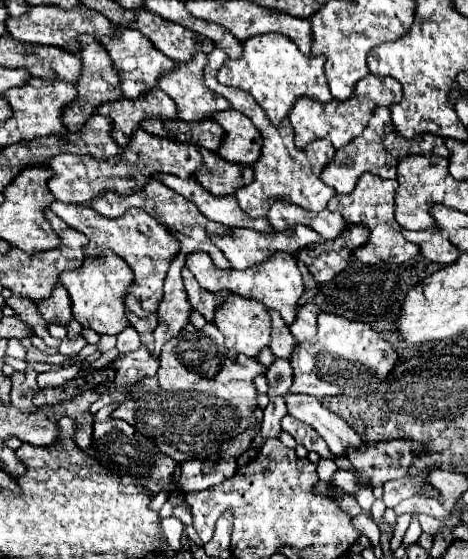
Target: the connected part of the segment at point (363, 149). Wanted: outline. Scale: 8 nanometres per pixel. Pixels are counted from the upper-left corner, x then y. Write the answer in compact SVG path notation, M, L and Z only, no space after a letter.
M377 109L369 121L369 125L363 129L363 133L359 137L355 137L349 145L341 147L335 153L335 159L329 167L323 169L321 173L321 181L325 181L327 185L331 185L337 193L351 193L357 179L363 173L373 173L381 179L395 179L397 171L395 167L399 165L399 159L403 155L441 155L441 157L449 157L449 151L445 147L445 139L439 139L437 135L419 135L413 141L403 139L401 135L397 135L393 131L393 123L391 123L391 115L389 109Z

